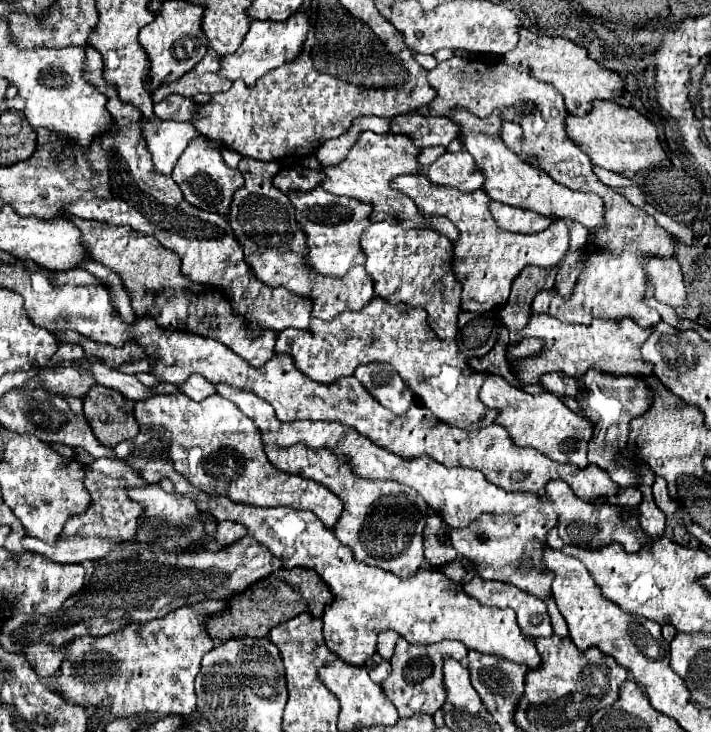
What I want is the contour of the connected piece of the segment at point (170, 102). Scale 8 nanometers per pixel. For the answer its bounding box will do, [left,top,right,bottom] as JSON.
[154,95,194,121]

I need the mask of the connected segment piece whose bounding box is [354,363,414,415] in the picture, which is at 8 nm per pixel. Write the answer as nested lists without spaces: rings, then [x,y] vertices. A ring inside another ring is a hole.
[[[368,363],[360,365],[354,373],[354,377],[368,389],[368,393],[394,411],[396,415],[404,415],[408,407],[414,403],[414,395],[408,391],[400,375],[392,365],[384,363]]]

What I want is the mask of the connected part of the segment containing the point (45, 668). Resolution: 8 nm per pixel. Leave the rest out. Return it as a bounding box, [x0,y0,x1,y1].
[26,643,66,679]

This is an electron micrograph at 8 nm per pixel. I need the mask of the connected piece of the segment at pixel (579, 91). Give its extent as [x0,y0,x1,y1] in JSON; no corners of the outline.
[504,29,624,117]

